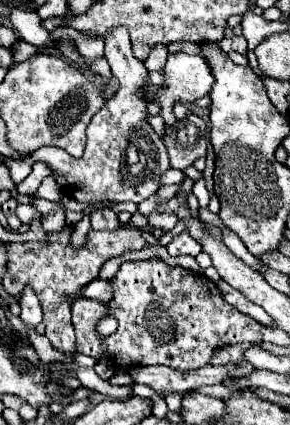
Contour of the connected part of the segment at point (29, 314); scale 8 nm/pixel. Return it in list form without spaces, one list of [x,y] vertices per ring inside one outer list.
[[[25,287],[25,293],[23,293],[23,297],[21,297],[21,315],[19,315],[23,321],[25,321],[25,325],[29,325],[29,327],[37,327],[39,323],[41,323],[41,319],[43,319],[43,313],[41,313],[41,305],[39,305],[39,301],[37,301],[37,297],[35,297],[35,293],[31,291],[31,287]]]

